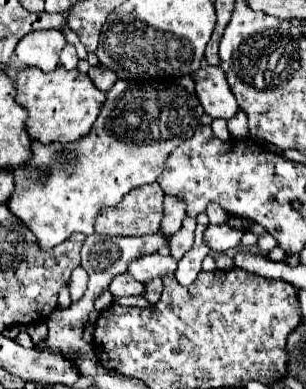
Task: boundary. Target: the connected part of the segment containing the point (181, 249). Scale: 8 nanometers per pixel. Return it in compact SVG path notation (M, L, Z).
M186 216L182 220L182 228L170 240L170 250L172 250L174 260L180 260L192 248L192 244L194 244L194 228L196 228L196 218Z

